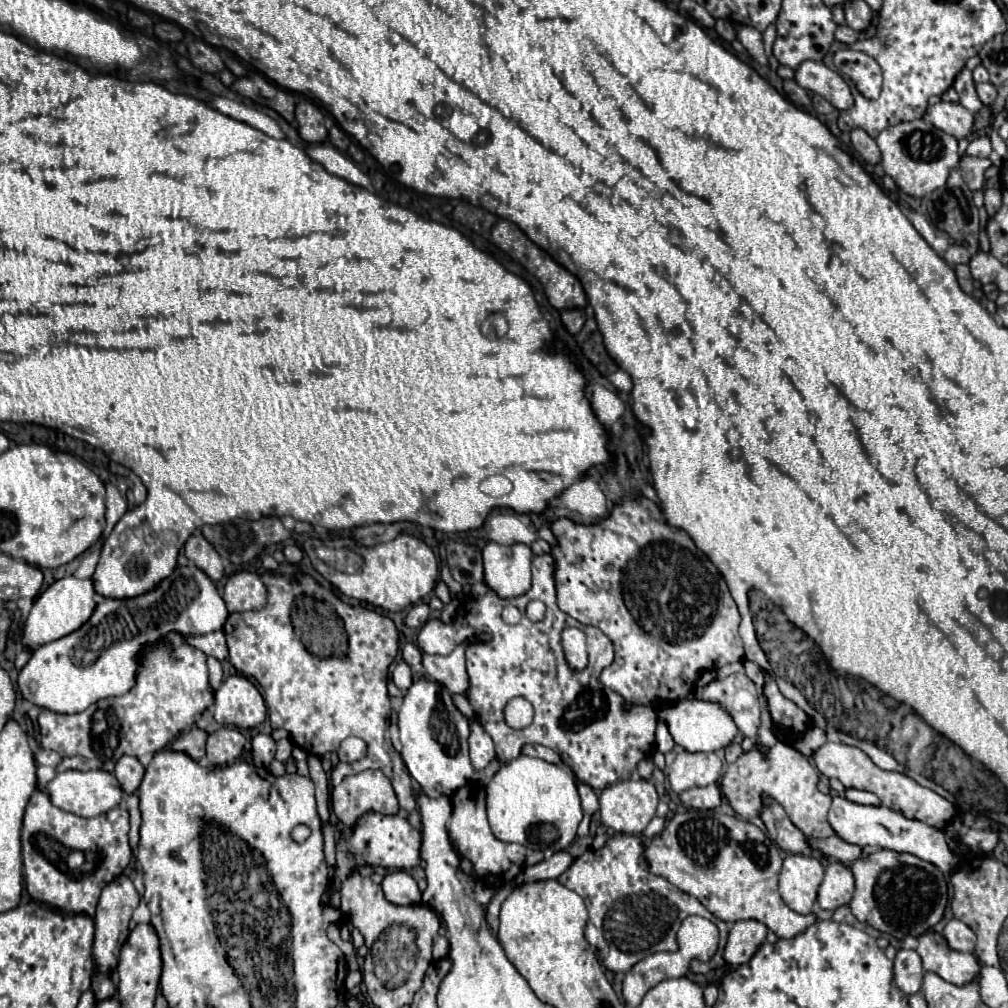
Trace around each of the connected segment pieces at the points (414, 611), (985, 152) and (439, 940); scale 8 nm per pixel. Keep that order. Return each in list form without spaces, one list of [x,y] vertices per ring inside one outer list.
[[[417,604],[417,606],[413,606],[413,608],[407,612],[405,622],[407,622],[407,626],[411,626],[411,628],[419,628],[419,626],[423,626],[423,624],[429,620],[429,616],[431,616],[431,608],[429,608],[427,604]]]
[[[984,134],[970,141],[966,154],[969,156],[988,158],[992,153],[992,145],[988,135]]]
[[[437,936],[435,942],[433,942],[433,958],[443,958],[447,956],[447,950],[449,950],[449,942],[445,936]]]

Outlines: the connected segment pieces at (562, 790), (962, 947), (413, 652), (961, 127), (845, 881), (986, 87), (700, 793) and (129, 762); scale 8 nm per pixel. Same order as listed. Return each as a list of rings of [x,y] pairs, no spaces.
[[[521,754],[513,762],[501,766],[487,784],[487,816],[491,832],[501,842],[521,844],[529,850],[549,854],[563,852],[575,842],[577,826],[583,820],[577,778],[563,766]]]
[[[953,918],[945,924],[943,928],[943,938],[947,938],[947,944],[953,948],[953,950],[959,950],[959,952],[969,952],[973,954],[975,952],[975,934],[969,930],[967,924],[963,924],[961,920]]]
[[[407,642],[407,644],[401,648],[401,656],[403,656],[403,662],[407,662],[407,664],[411,666],[413,676],[425,674],[425,668],[423,668],[423,662],[421,662],[421,652],[417,650],[417,646],[413,646],[413,644]]]
[[[939,102],[935,106],[929,106],[923,120],[945,134],[955,136],[957,140],[965,138],[973,130],[973,114],[965,110],[961,104],[953,102]]]
[[[831,862],[825,868],[825,878],[819,886],[819,908],[827,912],[835,912],[841,906],[847,906],[853,898],[853,874],[841,862]]]
[[[985,82],[985,84],[975,84],[975,90],[977,90],[977,96],[979,100],[983,102],[983,106],[993,106],[995,102],[995,96],[997,96],[997,90],[993,84]]]
[[[703,786],[703,788],[691,788],[679,794],[679,800],[687,808],[697,808],[697,810],[709,810],[721,804],[721,790],[719,786]]]
[[[121,756],[115,764],[115,778],[119,780],[121,788],[125,794],[133,794],[137,792],[141,780],[145,776],[145,768],[141,766],[141,762],[133,756]]]

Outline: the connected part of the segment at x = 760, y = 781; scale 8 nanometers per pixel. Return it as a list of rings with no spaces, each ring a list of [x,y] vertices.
[[[777,742],[773,748],[759,750],[753,748],[745,752],[737,762],[723,766],[721,790],[729,800],[733,812],[743,820],[753,820],[761,814],[765,800],[779,802],[791,822],[809,838],[827,838],[833,836],[833,830],[827,822],[827,812],[831,808],[831,796],[817,790],[819,772],[813,764],[795,748]]]

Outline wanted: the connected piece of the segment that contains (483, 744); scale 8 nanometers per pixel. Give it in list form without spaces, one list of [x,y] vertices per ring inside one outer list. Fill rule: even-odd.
[[[471,722],[471,736],[469,736],[469,760],[471,766],[479,772],[495,758],[495,744],[491,736],[483,732],[479,722]]]

